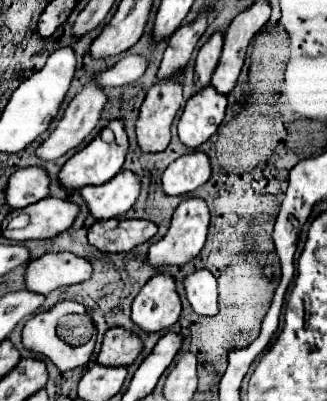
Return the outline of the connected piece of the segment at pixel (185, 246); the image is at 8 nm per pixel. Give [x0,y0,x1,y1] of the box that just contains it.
[148,199,210,267]

